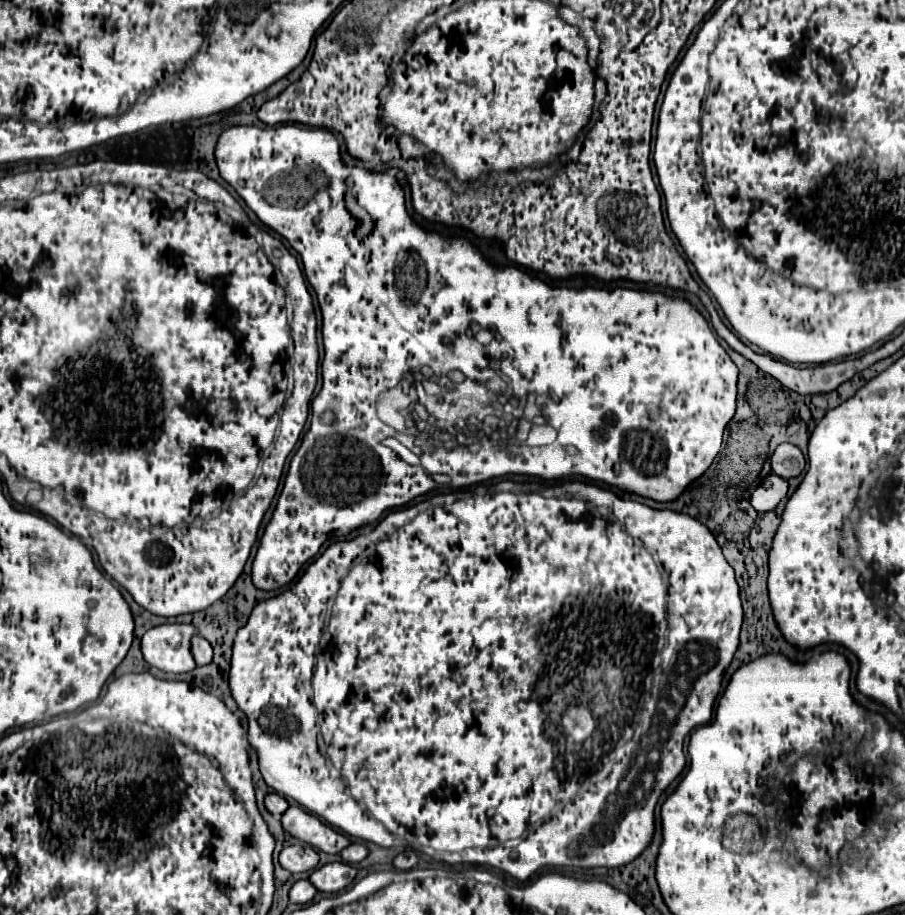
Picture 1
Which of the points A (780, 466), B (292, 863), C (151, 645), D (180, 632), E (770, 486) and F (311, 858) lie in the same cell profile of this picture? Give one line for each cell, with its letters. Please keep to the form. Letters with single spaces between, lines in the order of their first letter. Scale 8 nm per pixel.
A
B F
C D
E

